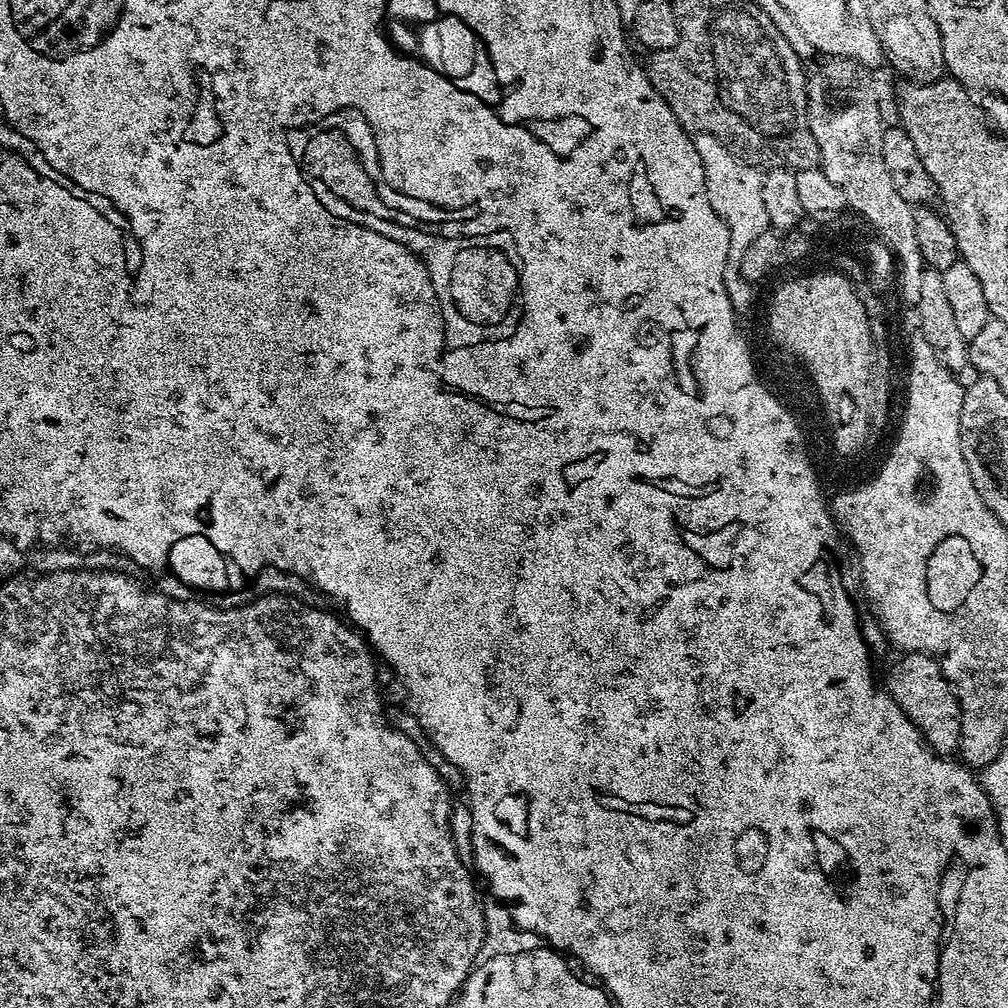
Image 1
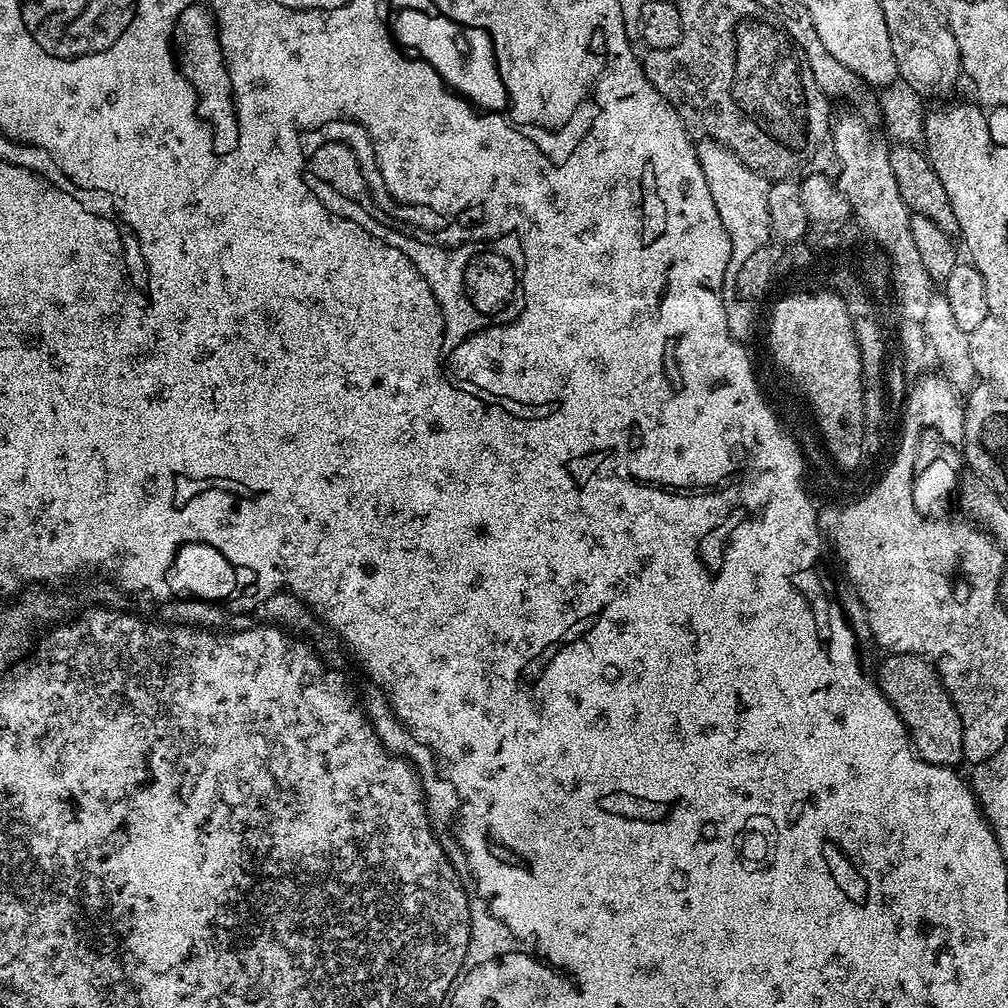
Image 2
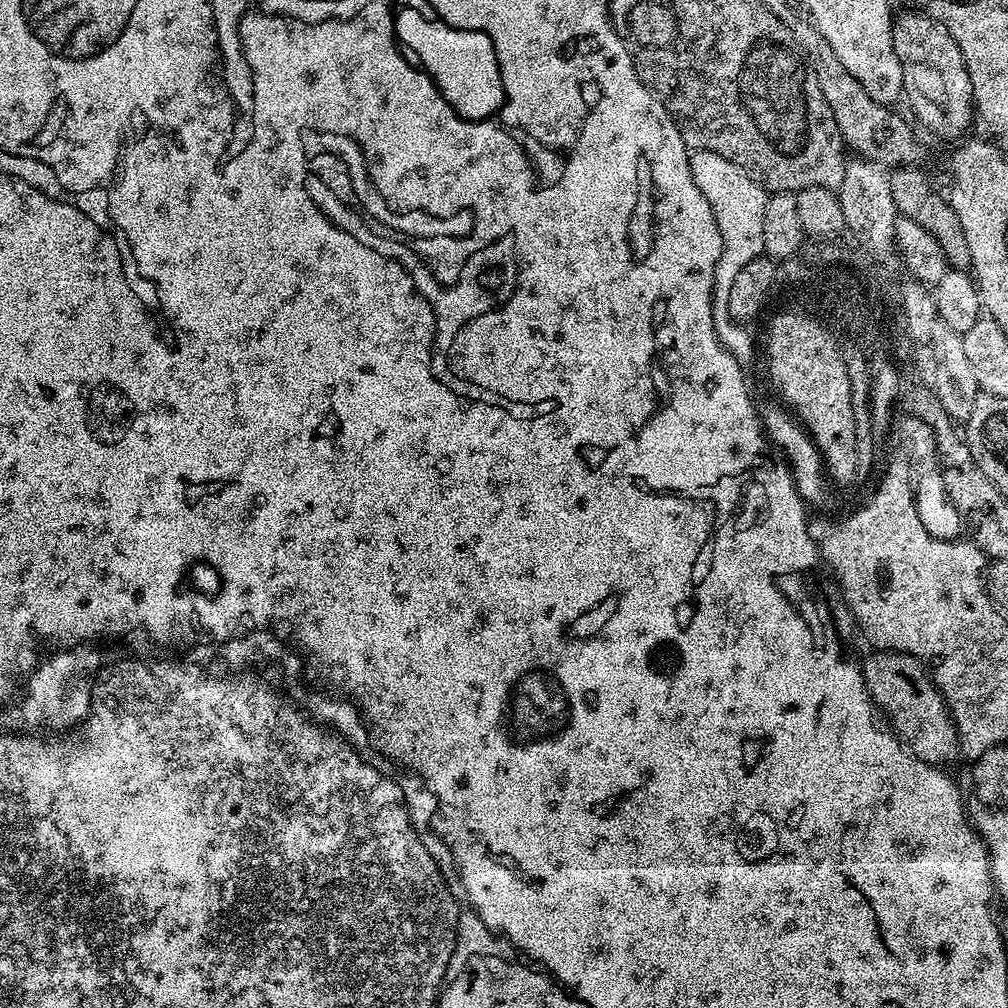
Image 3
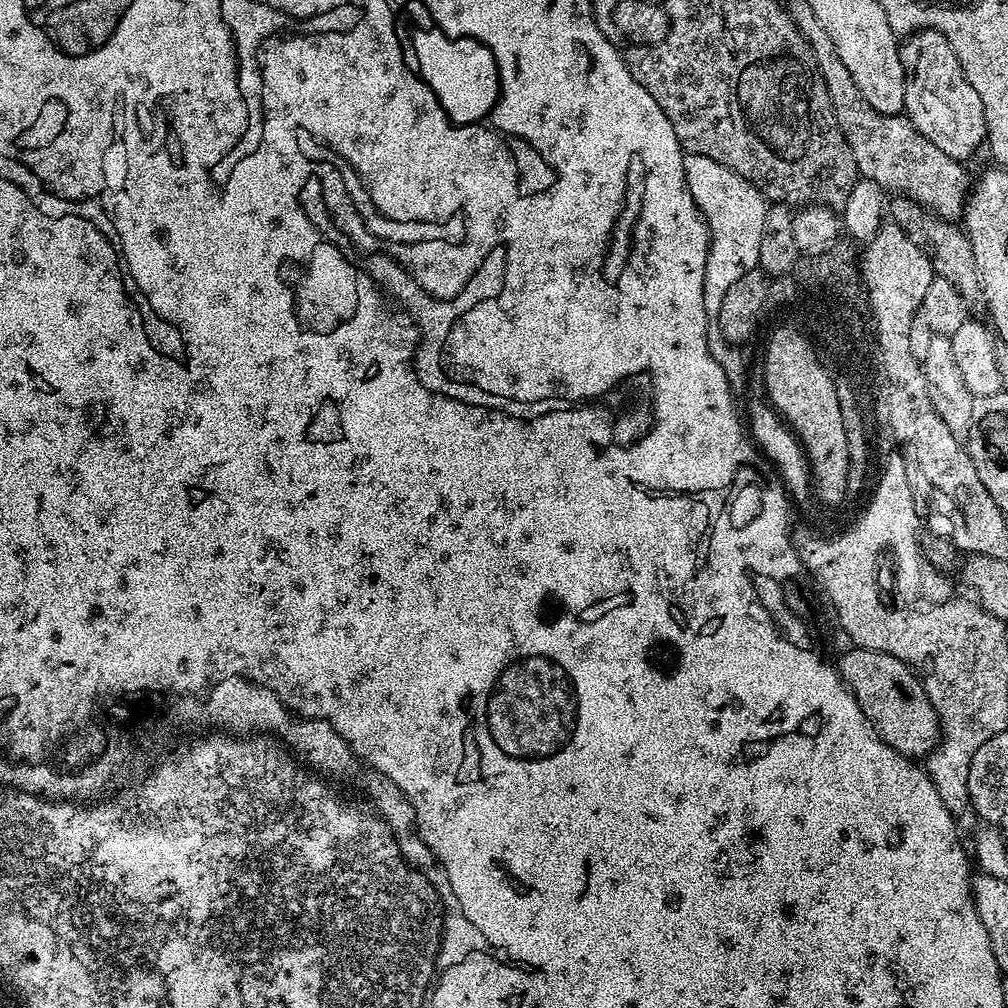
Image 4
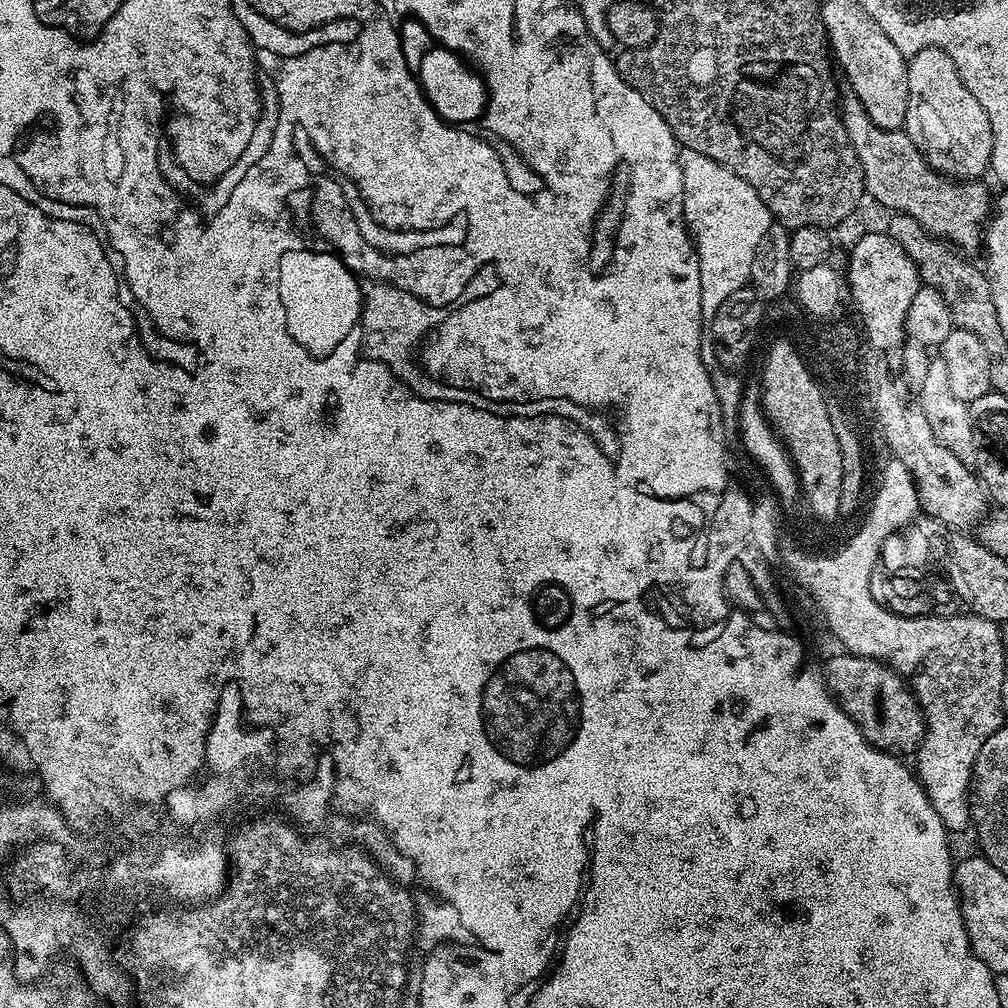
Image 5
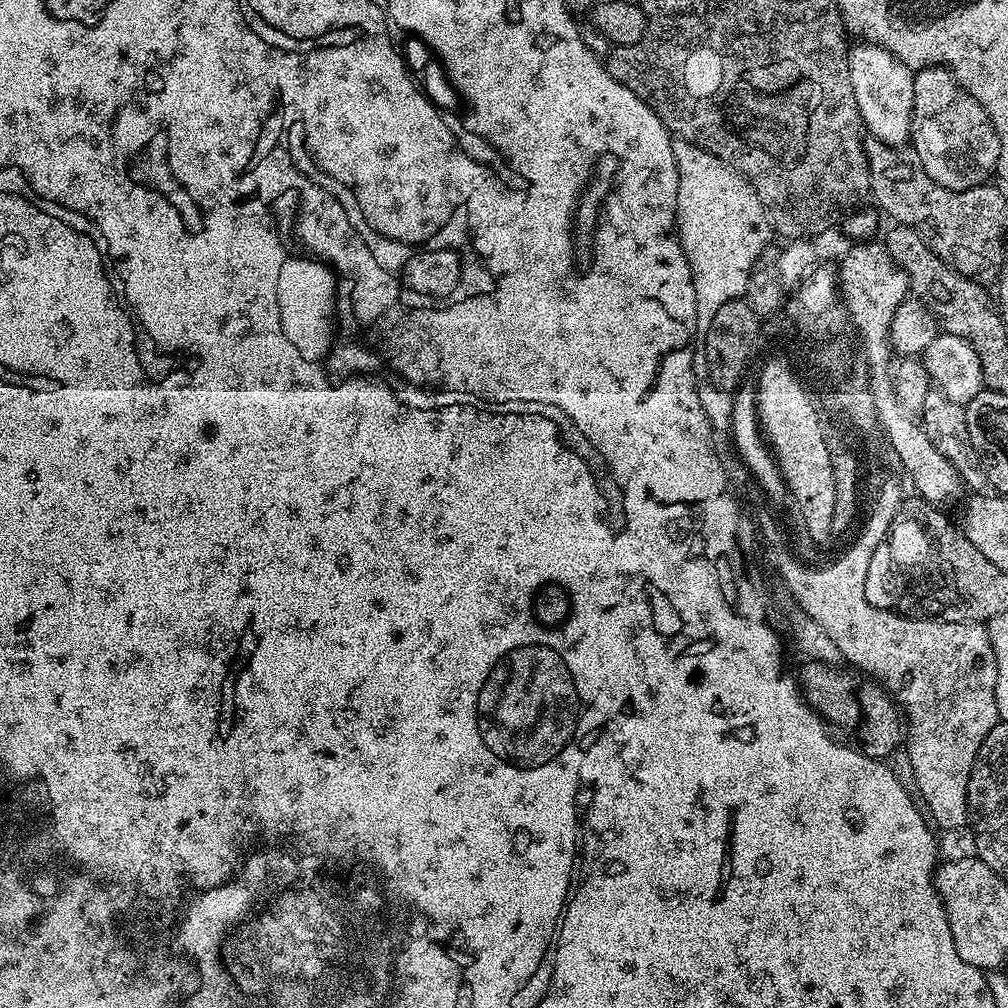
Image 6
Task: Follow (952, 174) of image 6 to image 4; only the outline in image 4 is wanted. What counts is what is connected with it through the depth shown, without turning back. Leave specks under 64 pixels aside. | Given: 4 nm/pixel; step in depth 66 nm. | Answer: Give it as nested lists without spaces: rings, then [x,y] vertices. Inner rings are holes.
[[[922,28],[905,40],[908,41],[900,44],[900,61],[906,82],[903,115],[927,140],[934,142],[942,154],[968,162],[980,147],[985,147],[988,138],[986,114],[978,90],[970,86],[958,62],[958,54],[954,54],[948,39],[940,32]]]

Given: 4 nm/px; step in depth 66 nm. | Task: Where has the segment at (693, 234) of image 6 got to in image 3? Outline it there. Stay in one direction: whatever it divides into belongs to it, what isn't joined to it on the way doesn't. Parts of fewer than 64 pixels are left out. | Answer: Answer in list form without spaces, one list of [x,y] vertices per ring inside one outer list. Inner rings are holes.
[[[705,148],[701,152],[692,152],[688,165],[690,174],[694,174],[694,186],[698,186],[706,202],[710,202],[710,210],[714,210],[714,218],[722,234],[722,258],[718,258],[716,263],[712,287],[712,311],[720,312],[734,278],[745,269],[747,263],[762,256],[762,213],[766,210],[769,193],[765,192],[761,184],[751,180],[734,162]]]

